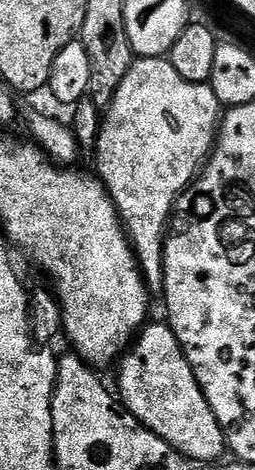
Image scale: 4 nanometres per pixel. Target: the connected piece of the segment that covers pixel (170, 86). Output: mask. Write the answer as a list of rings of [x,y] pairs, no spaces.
[[[163,57],[137,58],[127,76],[123,76],[123,84],[119,84],[112,106],[104,111],[101,118],[95,149],[96,173],[117,205],[121,223],[125,225],[129,242],[137,253],[137,262],[150,291],[160,291],[165,280],[165,235],[173,206],[177,197],[197,177],[213,150],[222,117],[222,104],[208,82],[183,80],[183,76],[179,76],[179,72],[175,72],[169,63],[168,57]]]

